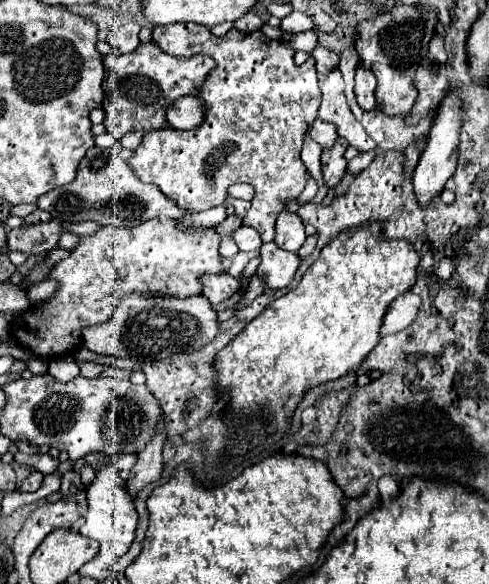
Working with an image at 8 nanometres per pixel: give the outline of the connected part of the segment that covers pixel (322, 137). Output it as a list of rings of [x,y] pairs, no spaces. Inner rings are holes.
[[[315,119],[311,125],[309,125],[309,137],[315,139],[321,147],[331,147],[337,139],[337,127],[333,127],[333,123],[325,123],[323,119]]]

